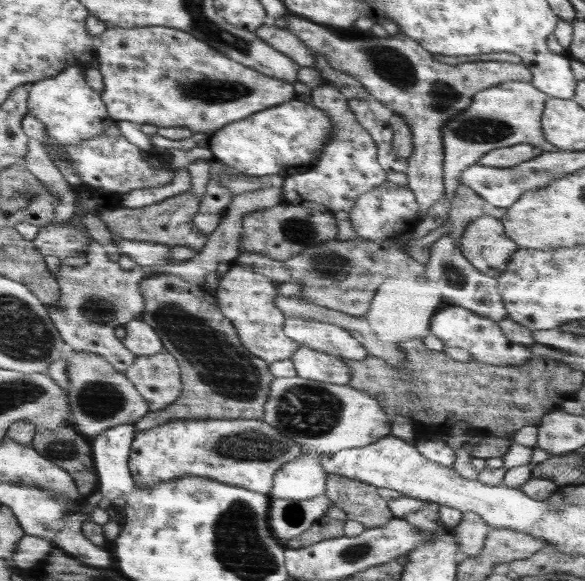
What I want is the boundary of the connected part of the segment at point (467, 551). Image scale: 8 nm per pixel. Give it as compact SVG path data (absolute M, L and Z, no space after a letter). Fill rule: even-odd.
M472 512L463 513L460 524L456 527L458 538L458 562L480 554L489 531L489 526L480 515Z

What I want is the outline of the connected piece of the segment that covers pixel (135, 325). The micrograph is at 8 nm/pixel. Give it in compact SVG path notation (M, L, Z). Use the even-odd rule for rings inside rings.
M141 318L127 322L121 329L120 341L136 357L150 356L165 351L160 335Z

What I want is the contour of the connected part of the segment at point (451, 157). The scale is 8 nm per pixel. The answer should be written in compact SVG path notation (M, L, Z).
M500 83L498 86L486 88L474 94L472 104L456 114L448 124L442 128L444 141L444 195L448 201L456 194L459 187L458 177L469 166L476 164L483 154L516 144L530 144L538 146L543 152L556 152L557 146L550 144L542 137L541 116L548 100L548 95L531 84Z

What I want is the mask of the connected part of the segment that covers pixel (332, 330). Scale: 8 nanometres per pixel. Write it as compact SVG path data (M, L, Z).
M300 316L285 317L286 337L299 345L348 361L364 361L369 353L352 333L341 326Z

